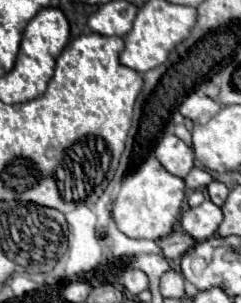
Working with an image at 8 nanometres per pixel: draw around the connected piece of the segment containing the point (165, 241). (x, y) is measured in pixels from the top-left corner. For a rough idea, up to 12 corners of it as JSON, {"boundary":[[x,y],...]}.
{"boundary":[[179,228],[157,240],[165,258],[183,256],[195,240]]}

